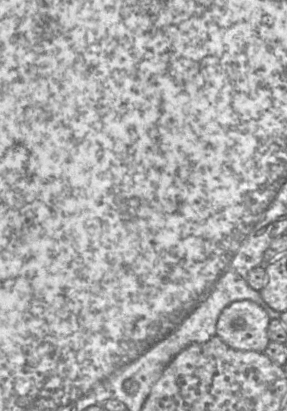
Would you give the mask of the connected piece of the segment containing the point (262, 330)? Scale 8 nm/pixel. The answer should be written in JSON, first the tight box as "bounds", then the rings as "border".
{"bounds":[216,300,270,352],"border":[[[251,300],[234,301],[226,306],[217,321],[216,335],[239,351],[264,352],[270,340],[267,311]]]}

